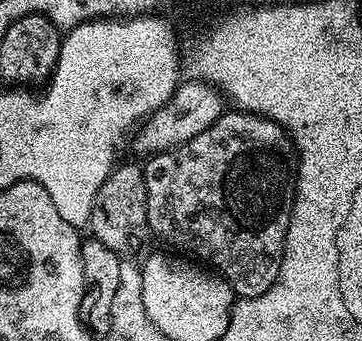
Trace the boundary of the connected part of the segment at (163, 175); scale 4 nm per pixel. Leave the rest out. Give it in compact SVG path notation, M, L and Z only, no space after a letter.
M226 112L206 132L198 132L198 136L172 150L153 154L145 162L148 163L143 163L142 169L146 180L146 212L152 233L159 241L161 238L169 242L173 251L201 258L196 260L219 272L231 284L237 299L262 296L276 283L296 199L298 165L296 146L277 122L263 114Z

